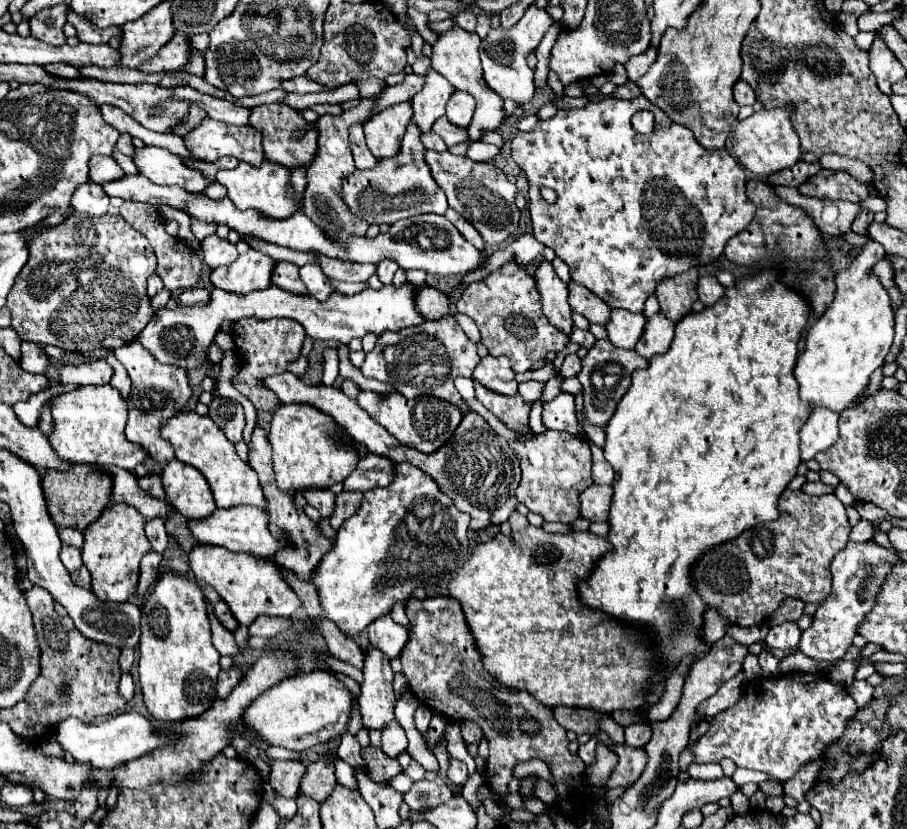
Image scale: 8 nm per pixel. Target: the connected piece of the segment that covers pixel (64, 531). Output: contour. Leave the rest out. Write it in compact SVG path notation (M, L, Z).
M58 528L58 534L60 534L60 540L62 540L62 542L82 548L84 536L82 536L80 530L76 530L76 528Z

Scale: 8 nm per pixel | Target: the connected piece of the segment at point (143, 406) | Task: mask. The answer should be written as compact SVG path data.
M138 340L116 348L114 354L116 354L118 362L128 370L130 380L132 380L132 392L130 392L130 398L128 398L130 418L128 418L128 424L126 424L126 438L130 442L142 446L144 452L154 462L166 464L174 458L174 450L166 440L162 440L158 430L160 430L162 420L166 416L182 410L184 404L188 402L188 398L192 396L192 390L190 390L188 378L186 378L186 370L178 370L174 366L154 362L150 352L146 352Z

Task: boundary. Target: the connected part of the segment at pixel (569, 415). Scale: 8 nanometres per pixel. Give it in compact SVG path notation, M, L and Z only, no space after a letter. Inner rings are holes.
M560 392L554 400L544 402L544 424L550 430L568 430L570 434L576 434L584 438L584 430L580 428L574 412L574 394Z

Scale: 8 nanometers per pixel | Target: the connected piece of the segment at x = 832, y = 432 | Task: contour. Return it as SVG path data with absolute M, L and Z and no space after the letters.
M816 406L808 422L800 430L800 452L802 460L814 458L814 454L828 450L838 440L838 414L828 408Z

